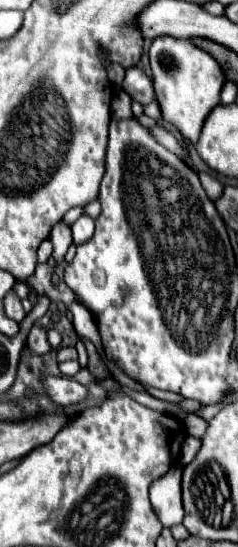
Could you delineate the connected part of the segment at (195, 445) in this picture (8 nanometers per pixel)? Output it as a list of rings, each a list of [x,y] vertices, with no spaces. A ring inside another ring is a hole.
[[[187,436],[185,444],[183,444],[183,450],[181,450],[181,462],[189,464],[197,456],[199,448],[201,448],[201,442],[197,438],[193,438],[193,436]]]

